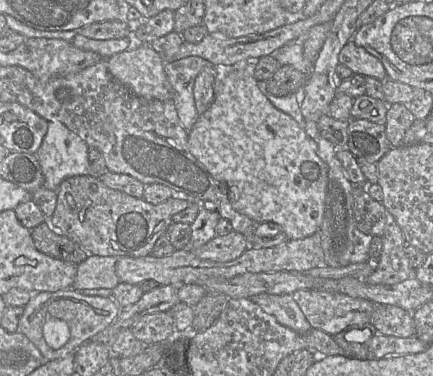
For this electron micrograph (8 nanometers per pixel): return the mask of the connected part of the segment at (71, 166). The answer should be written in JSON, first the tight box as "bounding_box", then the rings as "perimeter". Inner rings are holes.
{"bounding_box":[35,122,90,191],"perimeter":[[[49,122],[35,154],[44,176],[44,186],[57,191],[65,179],[90,175],[88,148],[85,141],[65,125]]]}

